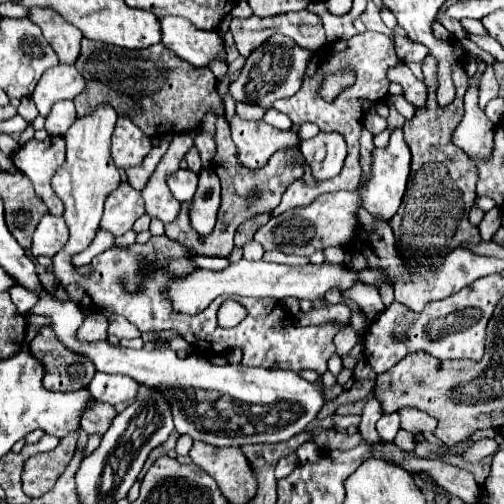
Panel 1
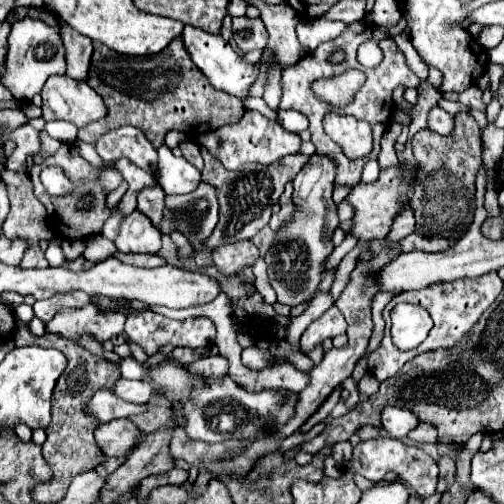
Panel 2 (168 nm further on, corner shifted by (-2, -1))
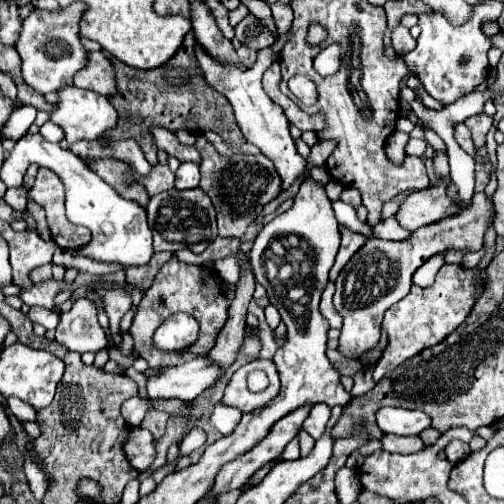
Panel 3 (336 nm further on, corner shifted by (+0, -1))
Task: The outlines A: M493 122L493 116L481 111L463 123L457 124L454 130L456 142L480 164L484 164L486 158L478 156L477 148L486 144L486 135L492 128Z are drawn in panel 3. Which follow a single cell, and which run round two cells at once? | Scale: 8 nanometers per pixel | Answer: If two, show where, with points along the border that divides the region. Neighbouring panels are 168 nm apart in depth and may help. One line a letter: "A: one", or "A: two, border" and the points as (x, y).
A: two, border (462, 123), (469, 129), (473, 143), (477, 147)

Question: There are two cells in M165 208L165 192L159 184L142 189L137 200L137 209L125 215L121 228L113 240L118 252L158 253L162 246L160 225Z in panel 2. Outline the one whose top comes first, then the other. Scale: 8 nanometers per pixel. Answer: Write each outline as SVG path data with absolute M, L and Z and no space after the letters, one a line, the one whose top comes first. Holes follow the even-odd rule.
M159 184L142 189L137 200L137 210L146 214L157 229L160 229L164 208L165 192Z
M137 209L125 215L117 238L113 241L117 251L123 253L158 253L162 246L161 231L146 214Z

